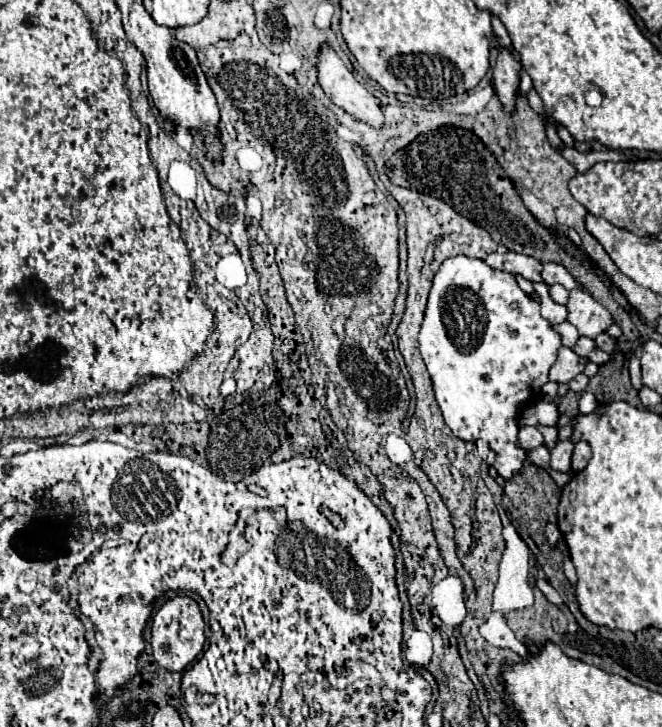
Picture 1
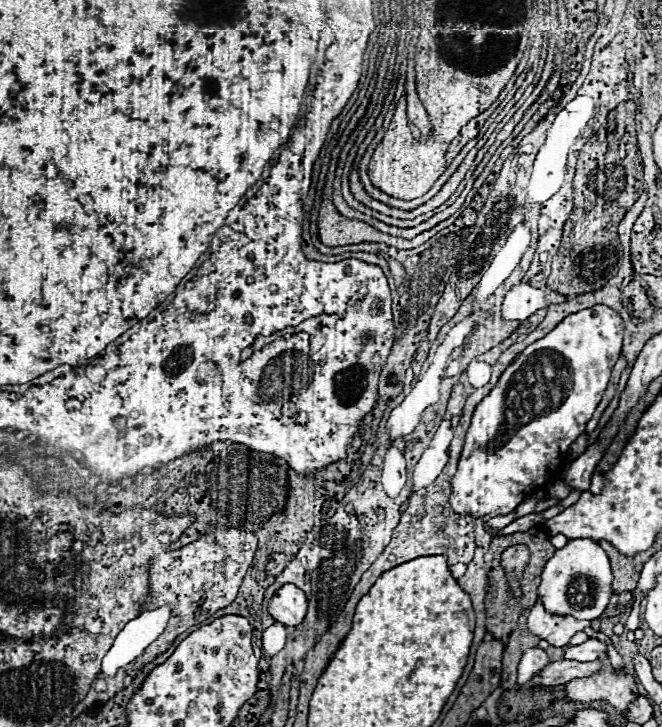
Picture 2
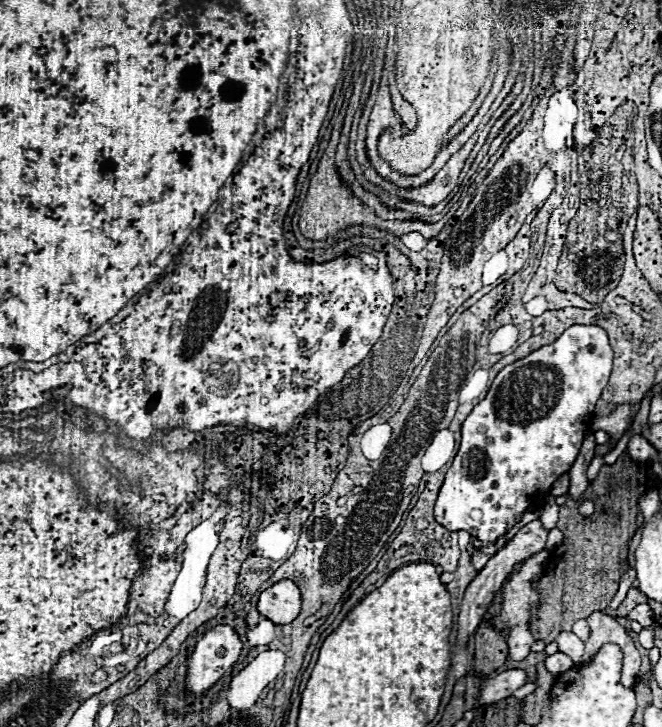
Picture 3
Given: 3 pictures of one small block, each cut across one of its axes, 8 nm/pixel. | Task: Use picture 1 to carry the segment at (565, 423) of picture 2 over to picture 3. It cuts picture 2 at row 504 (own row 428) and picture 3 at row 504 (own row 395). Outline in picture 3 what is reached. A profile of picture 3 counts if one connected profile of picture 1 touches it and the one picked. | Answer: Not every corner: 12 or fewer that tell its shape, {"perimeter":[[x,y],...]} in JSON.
{"perimeter":[[600,326],[508,364],[434,520],[508,534],[570,470],[612,370]]}

